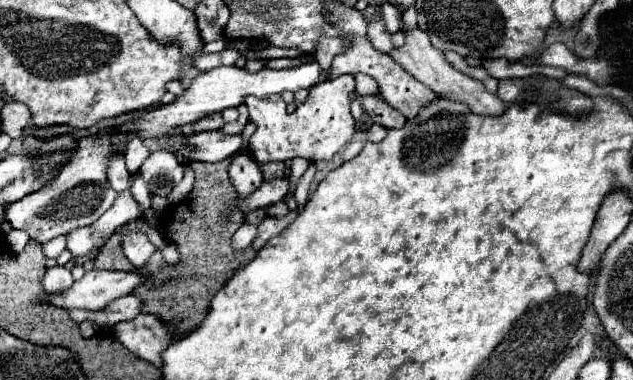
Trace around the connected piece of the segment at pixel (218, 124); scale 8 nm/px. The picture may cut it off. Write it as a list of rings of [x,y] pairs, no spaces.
[[[208,114],[192,124],[184,124],[182,132],[192,134],[192,132],[202,132],[202,130],[220,130],[222,126],[224,126],[224,120],[220,118],[220,114]]]

